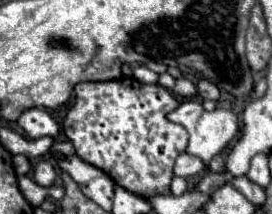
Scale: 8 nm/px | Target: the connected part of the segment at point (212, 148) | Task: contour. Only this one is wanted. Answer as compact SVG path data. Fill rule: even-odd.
M183 100L181 106L169 114L169 120L185 126L189 132L187 152L199 156L205 164L219 154L237 134L237 116L231 110L203 110L197 100Z

